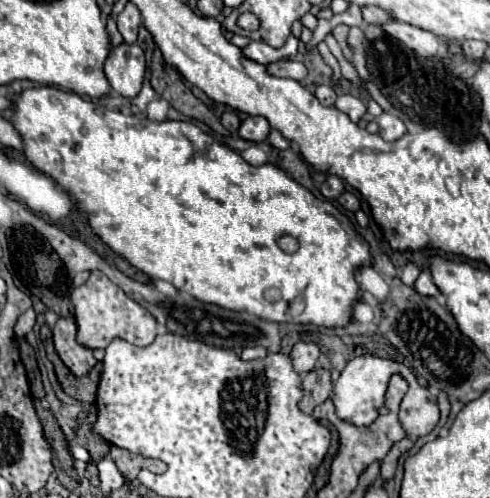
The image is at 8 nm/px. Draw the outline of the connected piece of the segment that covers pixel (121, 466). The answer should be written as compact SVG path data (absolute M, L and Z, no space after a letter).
M112 446L110 448L110 458L118 466L118 470L126 478L126 482L132 482L138 476L138 472L140 472L142 466L150 466L150 462L146 458L136 456L136 454L130 454L128 450L118 448L118 446Z

